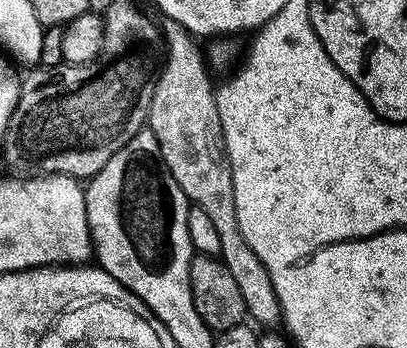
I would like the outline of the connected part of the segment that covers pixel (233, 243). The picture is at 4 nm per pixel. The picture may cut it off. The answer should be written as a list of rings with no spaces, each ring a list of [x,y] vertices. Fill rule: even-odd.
[[[166,20],[161,23],[160,29],[166,39],[166,62],[162,65],[162,71],[156,80],[156,92],[152,92],[148,128],[152,132],[152,136],[156,136],[156,144],[160,144],[160,156],[163,164],[168,168],[168,172],[172,172],[172,180],[176,180],[176,184],[180,184],[184,196],[191,204],[197,209],[199,206],[206,213],[211,228],[218,233],[219,252],[217,251],[217,253],[220,255],[220,261],[228,268],[228,272],[232,272],[232,280],[236,280],[236,284],[240,288],[240,296],[244,296],[247,315],[251,319],[254,317],[253,321],[259,327],[261,327],[260,325],[266,326],[262,328],[281,327],[283,320],[280,300],[272,288],[268,270],[264,268],[264,264],[256,256],[256,252],[252,252],[252,248],[248,248],[248,240],[244,240],[236,220],[236,196],[232,184],[230,157],[226,154],[226,141],[222,135],[216,86],[215,83],[210,83],[210,74],[206,71],[208,62],[204,57],[203,47],[201,50],[194,43],[197,42],[195,35],[190,34],[180,24]]]

